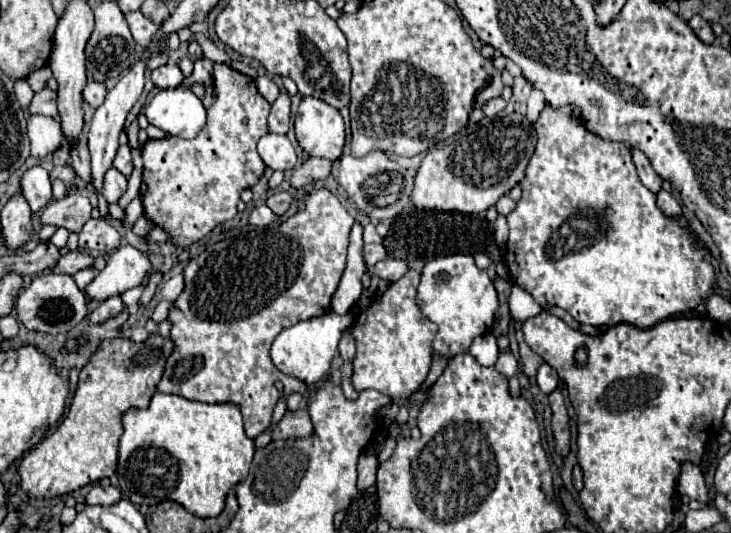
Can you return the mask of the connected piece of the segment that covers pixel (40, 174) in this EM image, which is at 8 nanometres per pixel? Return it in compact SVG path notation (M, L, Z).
M31 167L21 177L21 193L33 213L43 209L51 199L51 179L43 167Z

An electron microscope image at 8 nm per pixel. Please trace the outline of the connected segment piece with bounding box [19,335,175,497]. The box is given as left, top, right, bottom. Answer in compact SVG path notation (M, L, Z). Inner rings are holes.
M151 335L145 343L129 339L103 341L99 351L81 369L75 397L65 419L55 433L47 435L21 459L21 489L35 497L55 497L111 477L117 469L119 439L123 435L121 419L131 407L149 407L157 383L161 381L165 361L173 351L173 339L161 335Z

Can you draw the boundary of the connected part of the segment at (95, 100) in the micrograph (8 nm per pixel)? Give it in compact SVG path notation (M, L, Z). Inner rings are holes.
M87 83L83 89L83 101L89 103L93 109L97 109L105 99L105 83Z

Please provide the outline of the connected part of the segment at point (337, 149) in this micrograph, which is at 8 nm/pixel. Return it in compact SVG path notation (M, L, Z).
M303 97L295 117L297 143L315 157L337 161L345 145L341 113L315 97Z

